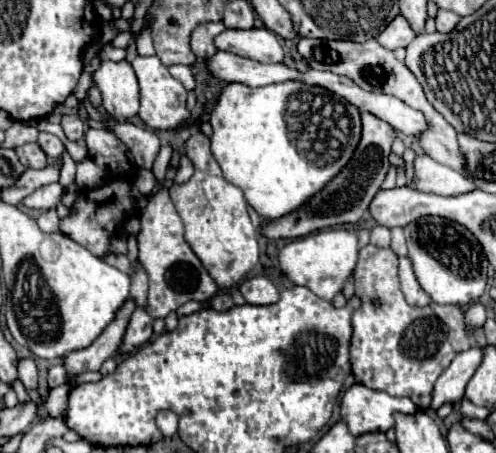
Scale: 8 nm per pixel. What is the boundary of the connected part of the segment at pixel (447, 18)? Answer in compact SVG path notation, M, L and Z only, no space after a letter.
M440 9L440 11L438 11L438 17L436 17L436 29L438 29L440 33L450 33L450 31L458 25L458 21L460 21L460 17L458 17L456 13Z

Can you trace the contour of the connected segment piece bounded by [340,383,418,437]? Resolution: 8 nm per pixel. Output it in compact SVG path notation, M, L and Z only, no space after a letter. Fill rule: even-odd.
M358 383L344 393L340 405L342 419L354 437L372 431L386 433L394 427L396 413L414 415L416 409L418 407L408 397L392 397L384 391L374 391Z

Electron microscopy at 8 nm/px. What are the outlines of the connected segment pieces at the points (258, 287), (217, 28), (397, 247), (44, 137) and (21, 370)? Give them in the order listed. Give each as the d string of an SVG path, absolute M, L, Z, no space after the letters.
M250 277L240 285L240 293L248 305L272 305L278 301L278 289L266 277Z
M204 23L200 27L196 27L196 31L192 33L192 51L200 57L200 59L208 59L214 53L218 53L218 47L214 45L216 35L220 35L224 31L224 23Z
M394 227L394 229L390 229L390 233L392 233L392 245L390 245L390 249L400 257L400 255L406 255L406 241L404 241L404 231L402 231L402 227Z
M40 133L36 143L42 147L42 151L44 151L50 159L58 159L58 157L64 153L62 141L60 141L56 135L52 135L52 133Z
M18 359L18 379L24 383L26 389L38 387L38 373L32 359Z

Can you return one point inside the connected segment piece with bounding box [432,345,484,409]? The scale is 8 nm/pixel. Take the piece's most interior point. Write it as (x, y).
(450, 386)

